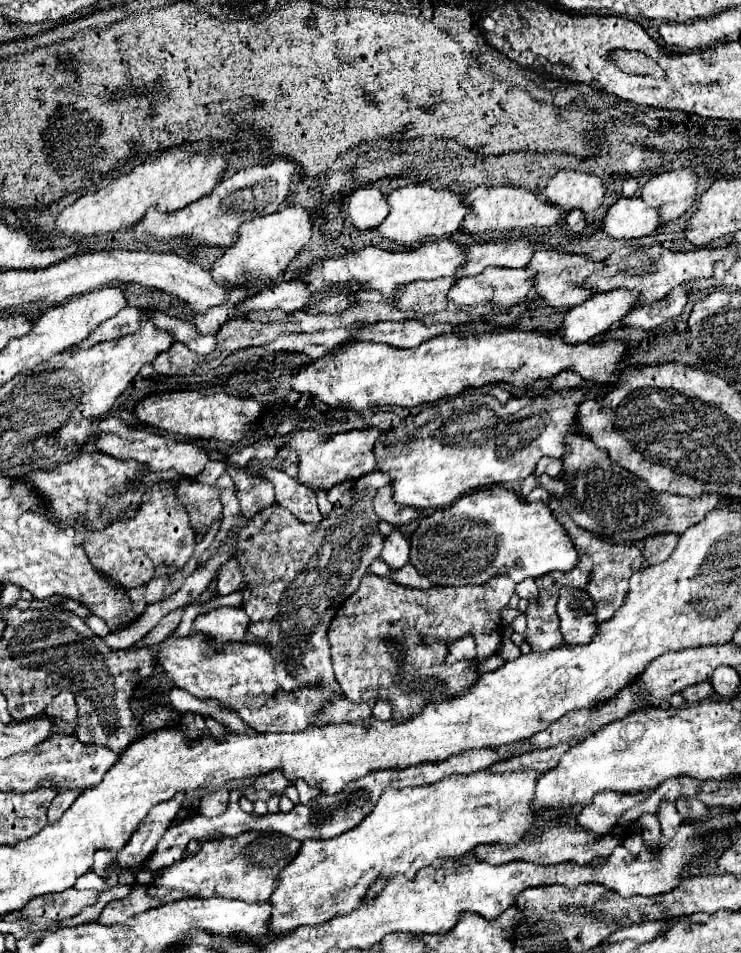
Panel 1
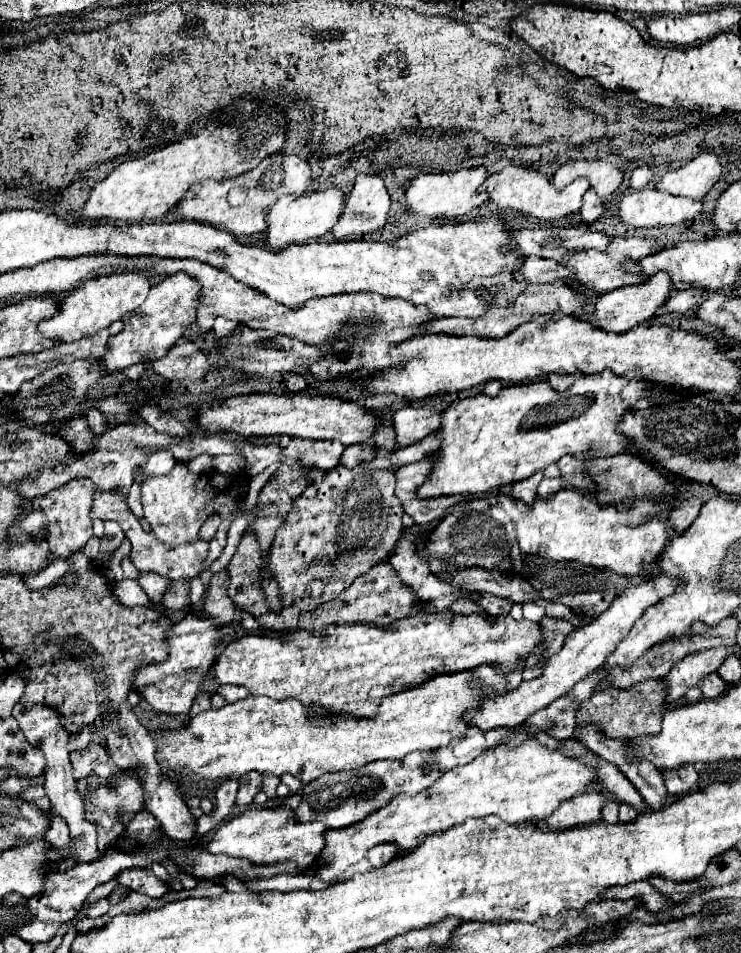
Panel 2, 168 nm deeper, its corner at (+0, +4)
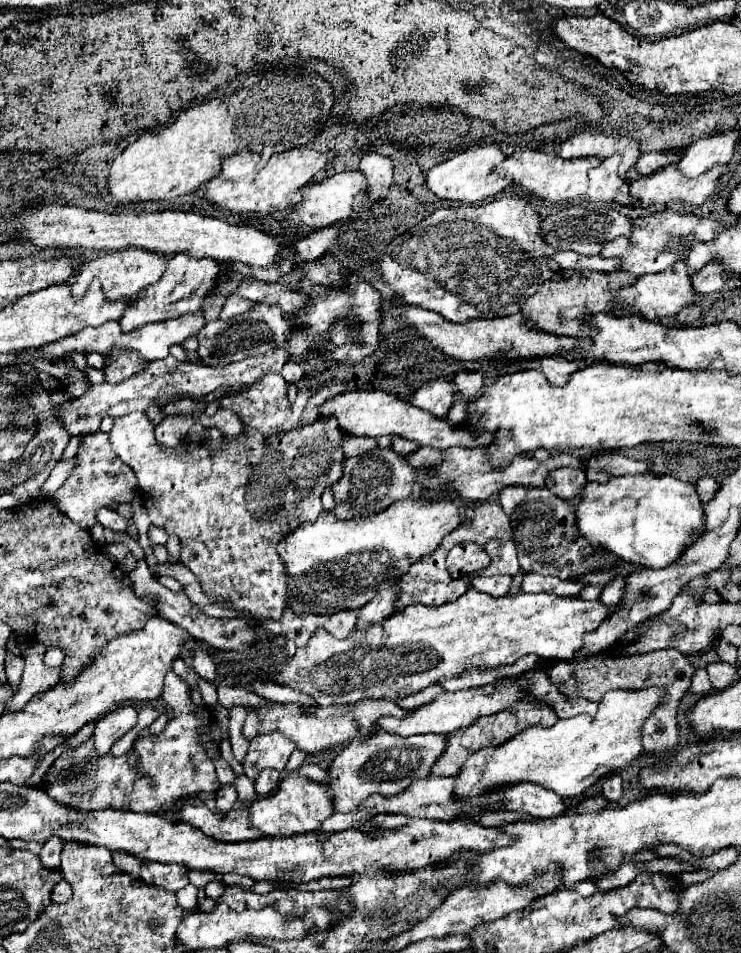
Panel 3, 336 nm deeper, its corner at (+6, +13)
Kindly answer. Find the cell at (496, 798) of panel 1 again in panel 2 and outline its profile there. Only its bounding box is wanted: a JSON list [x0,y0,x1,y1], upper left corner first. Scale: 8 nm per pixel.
[309,738,599,882]

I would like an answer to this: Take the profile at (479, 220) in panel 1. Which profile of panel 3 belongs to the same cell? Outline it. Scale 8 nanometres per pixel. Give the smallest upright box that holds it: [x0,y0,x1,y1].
[497,149,601,201]

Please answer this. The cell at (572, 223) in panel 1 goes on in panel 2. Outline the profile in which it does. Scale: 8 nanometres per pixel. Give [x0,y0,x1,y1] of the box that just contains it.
[581,190,607,224]

